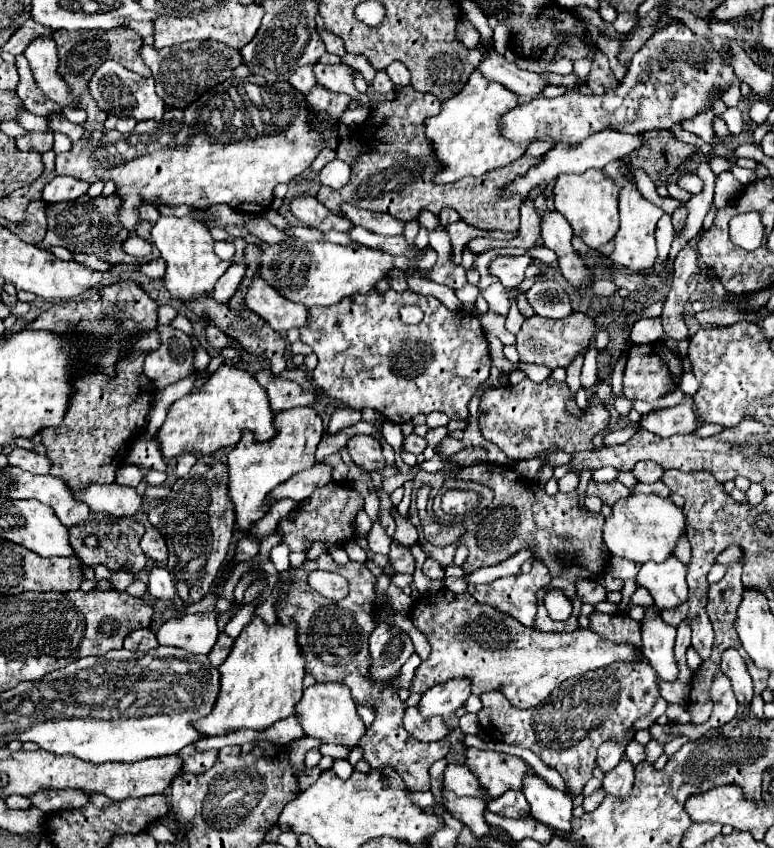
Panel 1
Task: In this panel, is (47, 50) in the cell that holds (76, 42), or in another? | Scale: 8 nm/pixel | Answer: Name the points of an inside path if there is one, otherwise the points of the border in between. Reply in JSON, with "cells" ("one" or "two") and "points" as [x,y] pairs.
{"cells":"two","points":[[56,39],[58,44],[57,73],[66,82],[69,91],[75,96],[77,108]]}

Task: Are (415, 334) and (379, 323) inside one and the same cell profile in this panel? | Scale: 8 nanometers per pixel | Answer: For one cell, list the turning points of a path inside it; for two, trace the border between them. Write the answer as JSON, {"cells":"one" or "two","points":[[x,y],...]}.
{"cells":"one","points":[[397,326]]}

